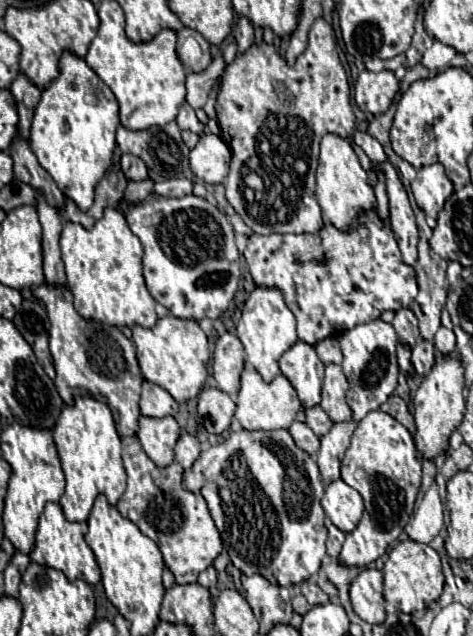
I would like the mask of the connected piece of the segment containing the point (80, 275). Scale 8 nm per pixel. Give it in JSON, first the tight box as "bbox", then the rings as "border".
{"bbox":[60,207,156,327],"border":[[[106,207],[100,221],[94,223],[92,229],[84,229],[80,223],[68,221],[60,235],[60,247],[62,247],[62,261],[66,265],[66,279],[68,289],[74,295],[74,307],[84,315],[86,319],[96,319],[108,325],[116,327],[132,327],[134,323],[140,323],[142,327],[152,327],[156,323],[156,311],[154,311],[154,299],[148,293],[142,277],[142,245],[140,239],[130,231],[126,225],[126,219],[120,209]]]}

